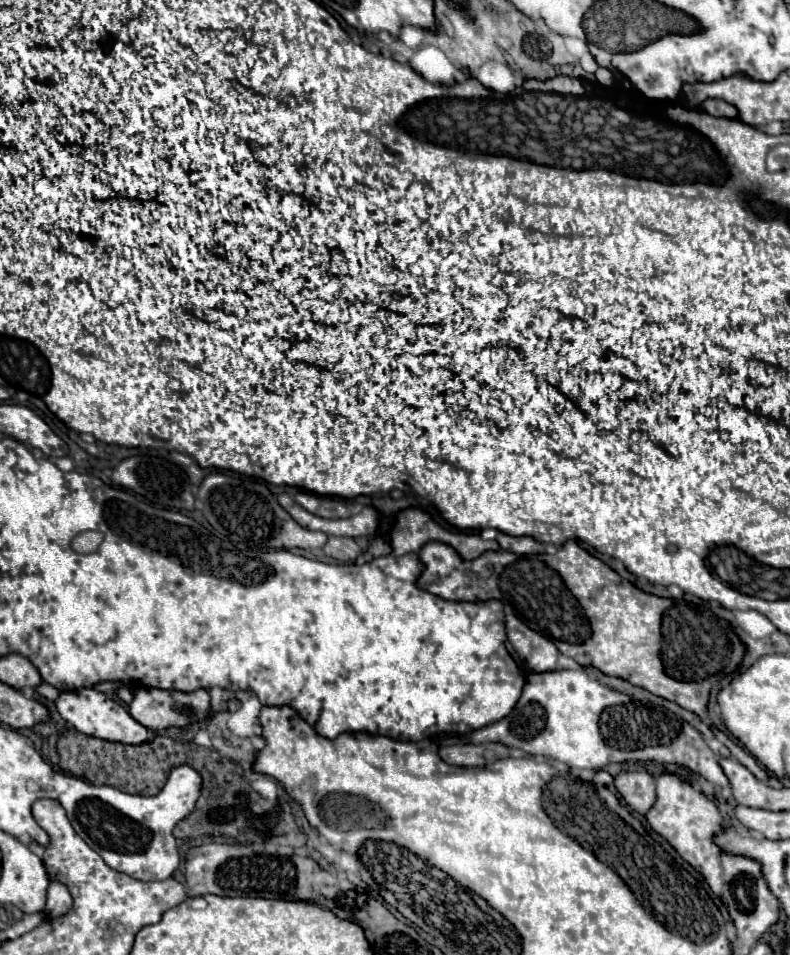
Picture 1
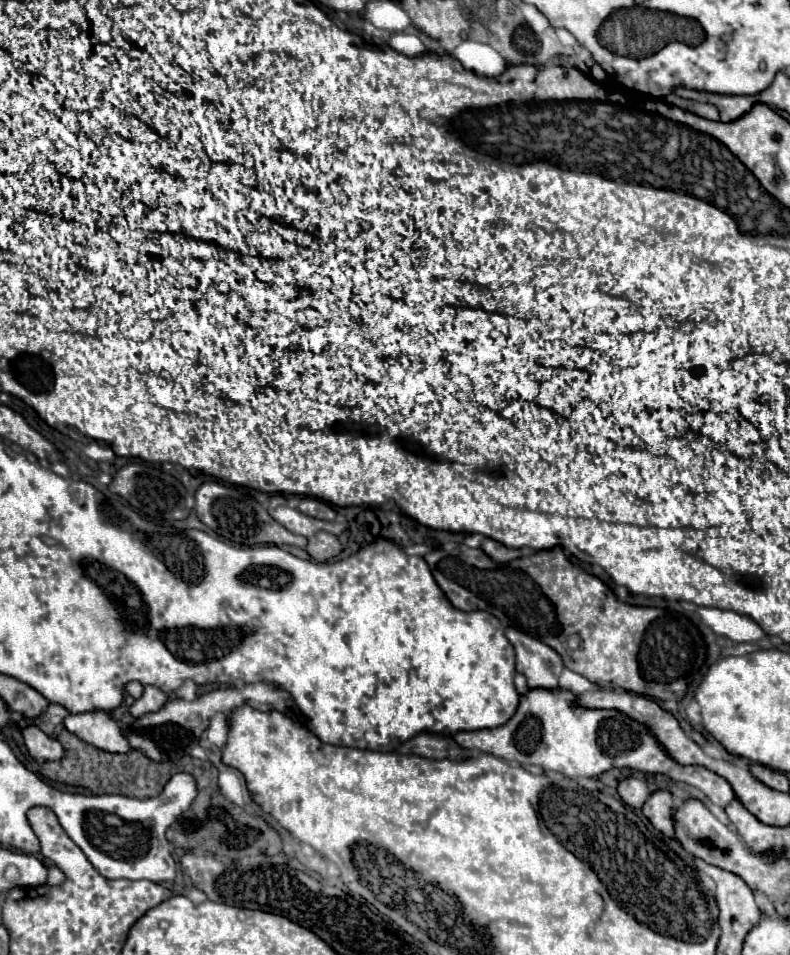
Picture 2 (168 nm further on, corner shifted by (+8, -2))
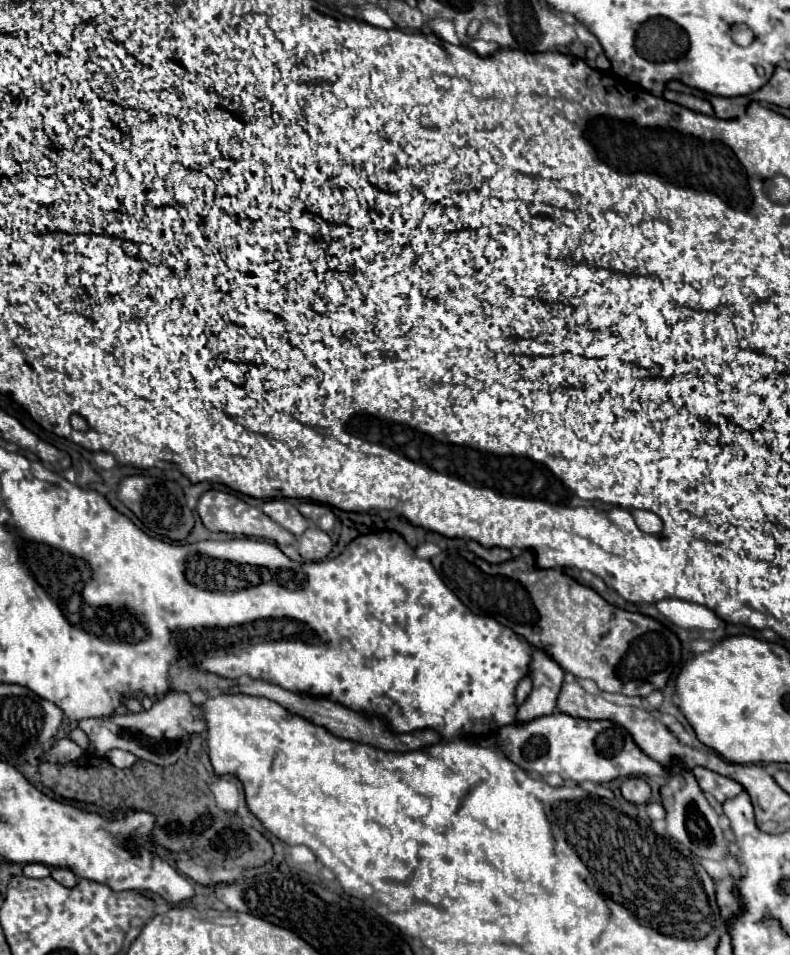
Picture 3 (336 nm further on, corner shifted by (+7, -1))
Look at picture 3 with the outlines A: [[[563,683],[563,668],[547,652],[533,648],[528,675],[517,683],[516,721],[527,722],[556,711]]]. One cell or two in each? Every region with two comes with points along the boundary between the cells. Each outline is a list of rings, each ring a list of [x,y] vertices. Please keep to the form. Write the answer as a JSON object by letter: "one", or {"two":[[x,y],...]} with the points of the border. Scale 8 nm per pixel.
{"A":{"two":[[528,675],[531,681],[531,689],[518,705]]}}

